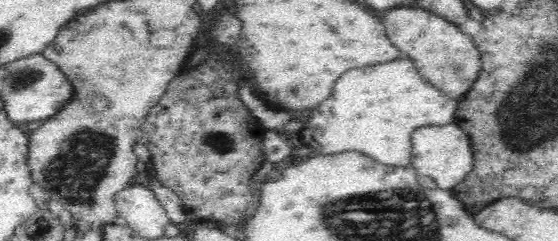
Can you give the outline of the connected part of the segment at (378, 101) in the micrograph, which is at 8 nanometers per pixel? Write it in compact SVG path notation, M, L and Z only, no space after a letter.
M399 56L394 62L388 64L376 64L368 68L354 68L350 72L344 72L340 80L336 80L332 94L328 100L322 102L320 110L314 110L306 126L300 132L302 144L310 146L318 154L336 154L346 150L358 150L364 156L370 156L372 160L386 164L386 166L402 167L411 164L410 138L416 128L434 126L434 124L451 124L459 100L447 98L443 92L435 88L428 88L423 78L418 78L417 72L412 72L412 61L406 56Z

